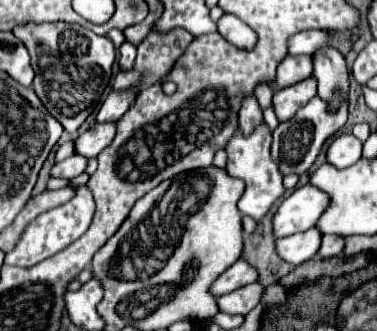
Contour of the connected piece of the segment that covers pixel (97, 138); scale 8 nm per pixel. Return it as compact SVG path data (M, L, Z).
M96 124L94 128L86 130L82 136L76 138L76 154L84 154L88 158L96 158L108 144L112 144L116 136L116 124Z

